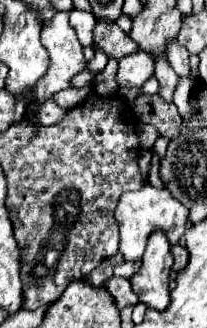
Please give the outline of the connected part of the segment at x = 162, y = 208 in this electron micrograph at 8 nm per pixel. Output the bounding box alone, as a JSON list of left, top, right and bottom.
[115,184,189,262]

